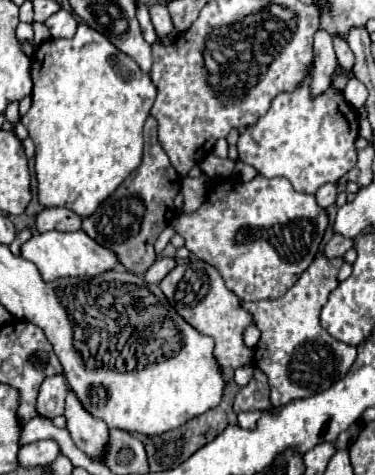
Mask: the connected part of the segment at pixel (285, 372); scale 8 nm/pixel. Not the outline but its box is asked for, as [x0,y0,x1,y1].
[240,254,356,406]

